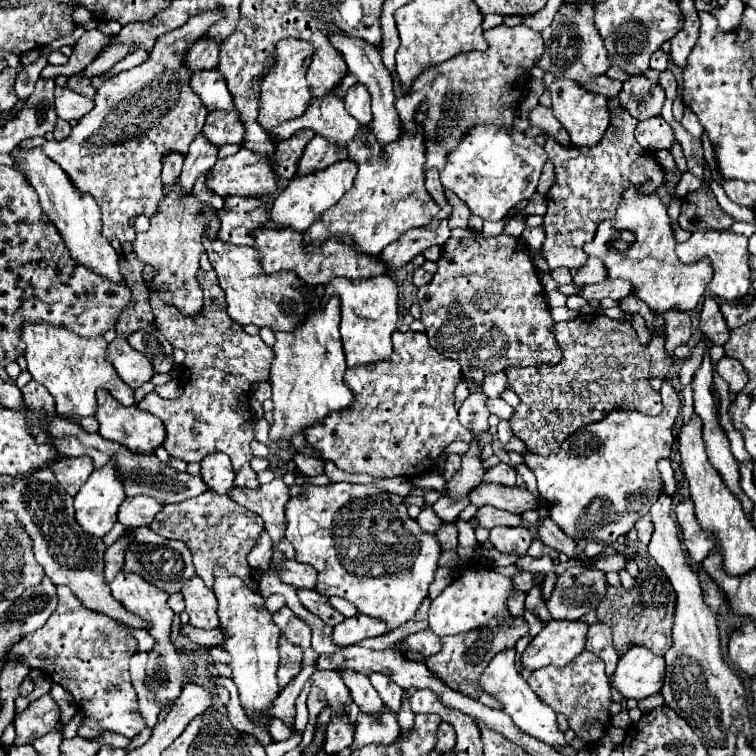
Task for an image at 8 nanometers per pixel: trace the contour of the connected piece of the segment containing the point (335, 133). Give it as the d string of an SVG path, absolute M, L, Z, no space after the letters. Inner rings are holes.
M332 91L312 101L310 109L302 117L274 127L270 135L288 139L300 129L312 129L316 135L322 135L324 139L334 141L340 147L346 147L352 137L368 131L358 121L354 121L354 117L344 109L344 99L336 97L336 93Z

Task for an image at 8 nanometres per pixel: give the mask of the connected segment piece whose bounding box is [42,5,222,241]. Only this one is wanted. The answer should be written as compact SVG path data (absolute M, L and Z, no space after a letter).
M218 5L202 11L190 17L182 27L160 35L142 65L104 81L94 99L96 107L76 123L66 139L42 143L42 151L68 173L72 185L80 193L96 199L102 211L102 233L106 239L134 241L136 231L132 219L140 213L152 217L164 197L160 181L164 153L186 153L192 139L204 127L208 109L200 105L200 97L196 97L188 85L192 73L184 69L184 57L188 49L220 21L220 9Z

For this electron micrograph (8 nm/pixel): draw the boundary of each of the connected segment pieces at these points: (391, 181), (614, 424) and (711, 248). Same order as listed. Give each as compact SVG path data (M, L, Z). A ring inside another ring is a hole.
M420 129L414 135L402 131L394 143L384 147L380 147L374 133L368 133L368 137L356 137L356 141L348 145L348 153L350 159L358 163L358 179L352 189L322 215L314 227L318 233L326 233L326 237L348 235L358 251L378 255L404 231L424 227L438 215L440 207L424 187L424 133L420 133Z
M664 381L660 391L666 391L666 397L662 397L664 409L660 415L650 417L640 411L614 409L602 421L586 425L584 429L578 429L572 437L568 437L562 443L562 449L558 455L542 457L542 455L528 453L524 449L524 443L518 441L518 437L512 437L510 443L506 443L506 447L504 447L506 451L520 453L524 457L526 465L530 469L534 469L536 479L538 479L538 491L550 503L550 519L570 537L612 543L620 535L626 535L634 527L634 523L642 515L648 513L650 503L656 501L656 497L660 495L664 481L660 479L658 461L670 457L670 453L672 453L672 443L674 443L672 425L680 413L680 399L678 399L678 393L674 391L674 387L668 381Z
M696 231L686 243L676 245L676 255L682 263L694 263L710 257L714 267L714 277L708 283L708 291L726 303L740 301L750 289L750 265L748 265L748 237L730 231Z

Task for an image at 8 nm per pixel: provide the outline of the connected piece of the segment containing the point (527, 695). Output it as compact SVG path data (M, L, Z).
M506 649L502 653L498 653L494 659L492 659L492 665L488 671L492 673L482 673L480 677L480 685L484 687L486 693L490 693L492 697L496 697L498 701L504 703L504 711L512 717L514 725L518 729L522 729L524 733L536 737L538 741L550 745L550 747L568 747L566 739L564 739L564 733L558 729L558 723L556 723L556 713L544 705L538 695L528 687L528 683L518 675L516 667L514 667L514 657L516 657L516 651L514 649Z

